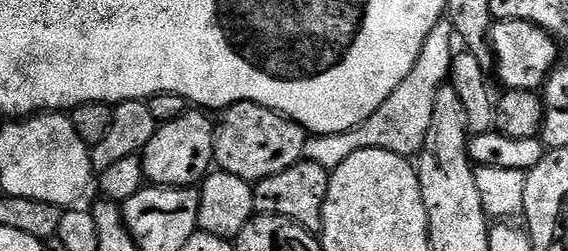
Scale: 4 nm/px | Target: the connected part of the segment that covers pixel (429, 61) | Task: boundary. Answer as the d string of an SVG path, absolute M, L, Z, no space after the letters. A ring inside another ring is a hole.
M440 20L426 35L426 43L414 63L410 67L410 75L390 91L386 103L367 117L363 123L341 133L322 133L309 135L304 144L303 160L318 163L318 167L326 170L338 168L354 151L381 149L390 151L399 157L415 158L424 149L426 135L430 131L430 119L434 119L434 103L438 99L438 91L449 80L452 72L452 60L458 52L458 38L451 21Z

